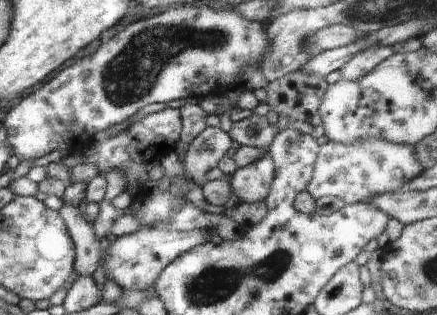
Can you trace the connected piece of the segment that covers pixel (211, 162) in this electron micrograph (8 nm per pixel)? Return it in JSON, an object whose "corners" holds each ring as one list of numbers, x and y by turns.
{"corners":[[208,126,191,142,181,157,187,179,195,184,204,185,208,181,207,171,218,167,221,159,232,147,232,138,222,128]]}

